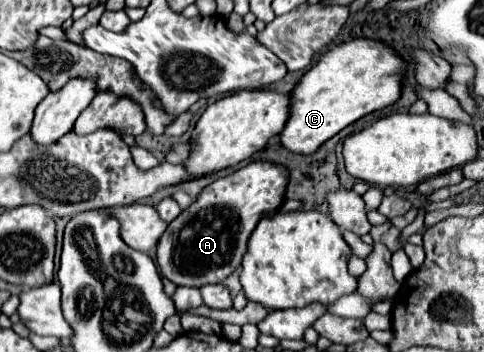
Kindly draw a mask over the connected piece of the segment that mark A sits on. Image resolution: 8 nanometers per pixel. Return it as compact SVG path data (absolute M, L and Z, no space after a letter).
M251 162L245 168L205 186L195 202L183 210L157 242L161 274L175 286L219 284L231 276L247 250L247 240L261 218L277 212L285 200L289 174L275 162Z

